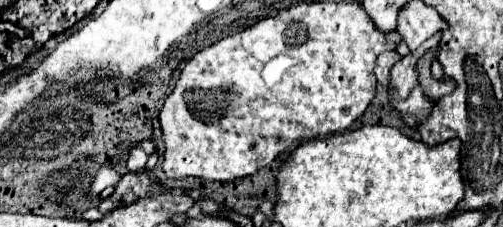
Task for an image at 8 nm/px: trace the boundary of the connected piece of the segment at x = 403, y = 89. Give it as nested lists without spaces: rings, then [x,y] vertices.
[[[435,33],[433,37],[429,37],[429,41],[425,41],[425,45],[421,45],[421,49],[417,49],[417,53],[409,53],[407,57],[403,57],[397,65],[393,65],[391,69],[391,99],[405,99],[409,95],[409,91],[417,85],[417,61],[433,47],[437,47],[441,41],[441,33]]]

